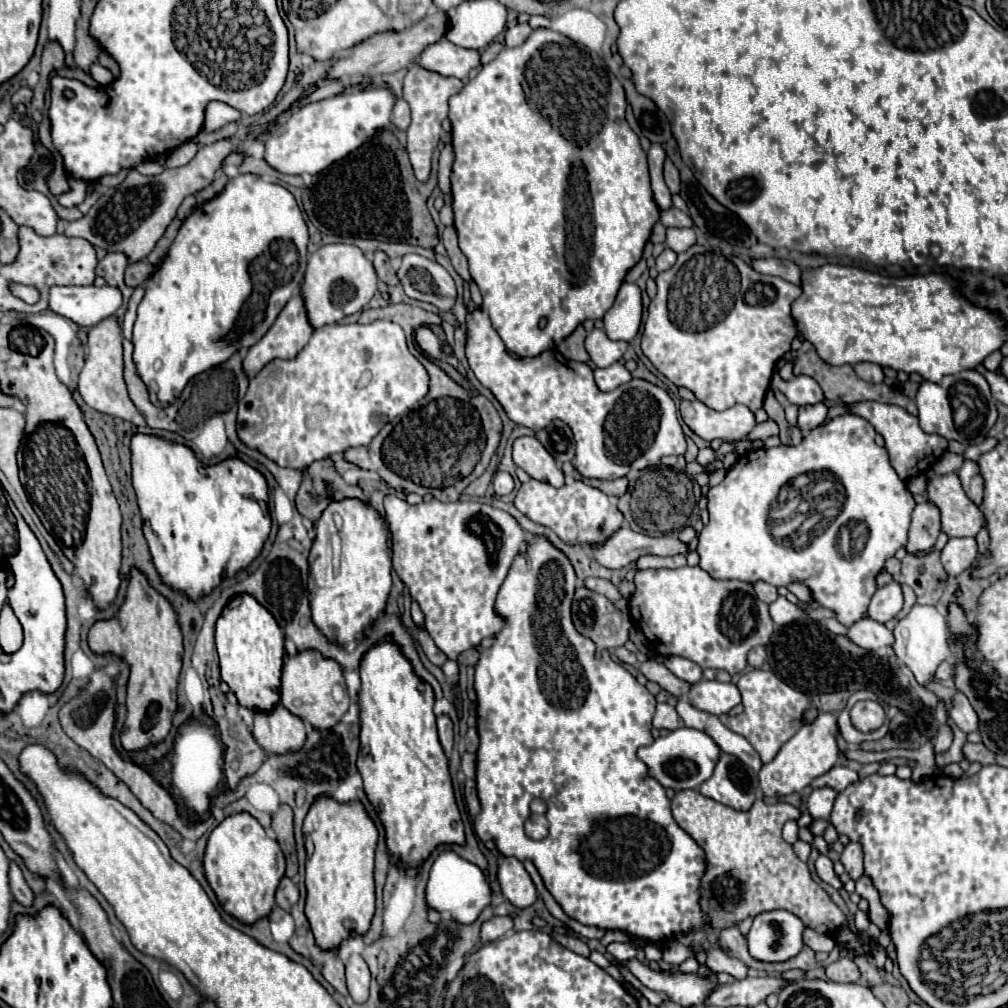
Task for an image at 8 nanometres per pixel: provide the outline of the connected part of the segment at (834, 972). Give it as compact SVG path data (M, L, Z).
M849 958L837 960L829 964L825 970L827 970L827 978L833 982L857 982L859 980L859 968Z

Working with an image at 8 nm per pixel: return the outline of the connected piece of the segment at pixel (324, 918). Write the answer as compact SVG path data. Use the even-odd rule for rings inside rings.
M321 794L309 808L303 832L309 832L315 844L315 852L307 858L305 866L305 914L317 944L321 948L337 948L347 936L363 936L369 930L375 912L373 868L379 832L359 800L337 802L327 794Z

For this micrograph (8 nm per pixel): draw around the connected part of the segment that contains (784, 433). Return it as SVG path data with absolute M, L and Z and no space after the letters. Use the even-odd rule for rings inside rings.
M769 390L769 392L767 392L763 408L765 408L765 412L769 414L769 418L771 418L771 420L775 420L775 422L779 424L779 428L781 428L781 434L779 434L781 442L783 442L783 444L789 444L789 442L791 442L791 440L789 440L789 424L787 424L787 420L785 420L783 406L777 402L777 398L775 398L773 390Z

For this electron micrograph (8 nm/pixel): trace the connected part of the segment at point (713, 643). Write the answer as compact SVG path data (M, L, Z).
M683 566L683 568L675 568L675 570L637 570L635 574L635 592L629 598L629 612L631 612L631 620L633 624L637 622L641 632L645 634L645 638L653 644L653 648L661 654L661 656L681 656L687 660L693 660L695 664L699 664L701 668L713 668L713 670L727 670L731 676L741 672L747 666L747 652L755 646L765 646L773 634L773 620L769 616L769 606L765 602L761 602L755 596L753 584L743 582L743 580L715 580L711 578L705 570L701 570L699 566Z

